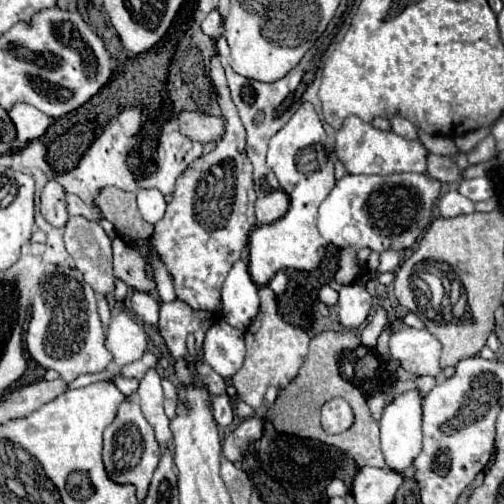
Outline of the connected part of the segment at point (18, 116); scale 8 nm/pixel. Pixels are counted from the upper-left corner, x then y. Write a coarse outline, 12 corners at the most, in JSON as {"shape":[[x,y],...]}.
{"shape":[[19,102],[11,106],[17,142],[43,136],[49,116]]}

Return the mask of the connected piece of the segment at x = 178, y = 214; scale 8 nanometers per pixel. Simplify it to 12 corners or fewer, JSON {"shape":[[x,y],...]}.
{"shape":[[219,58],[225,136],[179,176],[151,244],[177,298],[219,310],[255,226],[245,128]]}

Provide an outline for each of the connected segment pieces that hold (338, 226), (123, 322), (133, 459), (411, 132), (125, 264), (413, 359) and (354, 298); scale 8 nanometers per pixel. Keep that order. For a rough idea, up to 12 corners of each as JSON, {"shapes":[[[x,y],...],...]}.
{"shapes":[[[345,174],[319,206],[337,248],[407,250],[433,220],[429,174]],[[129,312],[107,330],[107,350],[117,366],[145,354],[147,334]],[[135,400],[103,432],[111,480],[143,502],[159,442]],[[393,116],[391,128],[403,138],[417,138],[417,128],[409,120]],[[119,236],[113,244],[113,272],[127,286],[153,292],[155,282],[137,248]],[[395,328],[389,356],[407,374],[441,376],[439,342],[419,328]],[[349,284],[339,290],[339,324],[357,330],[371,294]]]}

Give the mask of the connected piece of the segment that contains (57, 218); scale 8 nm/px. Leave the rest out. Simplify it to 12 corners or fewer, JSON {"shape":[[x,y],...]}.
{"shape":[[55,180],[41,192],[41,214],[55,228],[69,218],[65,190]]}

